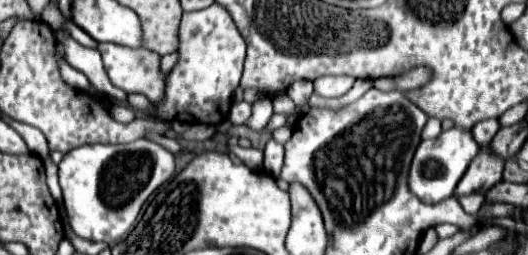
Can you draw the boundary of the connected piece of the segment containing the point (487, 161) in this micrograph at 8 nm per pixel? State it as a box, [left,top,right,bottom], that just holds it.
[455,145,503,195]

